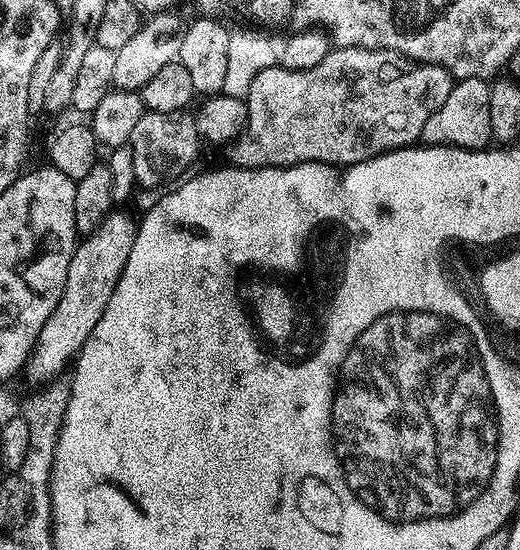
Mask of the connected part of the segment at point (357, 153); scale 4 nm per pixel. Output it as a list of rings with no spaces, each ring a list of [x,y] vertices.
[[[358,47],[333,48],[316,67],[310,70],[284,70],[280,65],[266,67],[254,76],[246,98],[246,124],[243,133],[236,138],[231,146],[233,166],[241,169],[271,169],[273,167],[287,167],[289,165],[301,165],[307,161],[317,161],[323,165],[335,165],[347,167],[357,165],[363,161],[374,159],[383,153],[392,153],[396,149],[406,149],[415,146],[420,141],[422,127],[426,127],[426,119],[446,103],[446,95],[450,95],[454,78],[452,74],[437,65],[422,65],[419,61],[412,61],[403,57],[401,53],[395,53],[389,49],[359,49]]]

